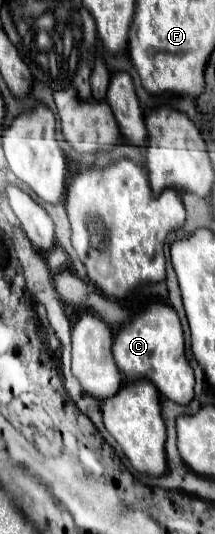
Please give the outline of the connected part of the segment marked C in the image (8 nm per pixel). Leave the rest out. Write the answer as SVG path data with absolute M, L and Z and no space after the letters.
M153 304L147 312L127 322L113 342L113 356L117 368L127 380L149 378L163 398L169 398L177 404L189 404L193 400L195 376L185 358L185 338L179 316L171 306Z

